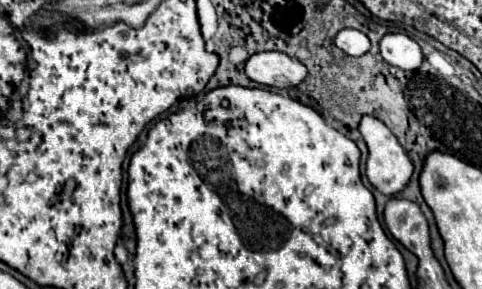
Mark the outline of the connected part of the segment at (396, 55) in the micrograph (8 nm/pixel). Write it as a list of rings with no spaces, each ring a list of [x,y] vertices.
[[[400,32],[384,34],[384,38],[380,40],[380,52],[388,64],[402,70],[416,70],[422,64],[420,46],[410,36]]]

